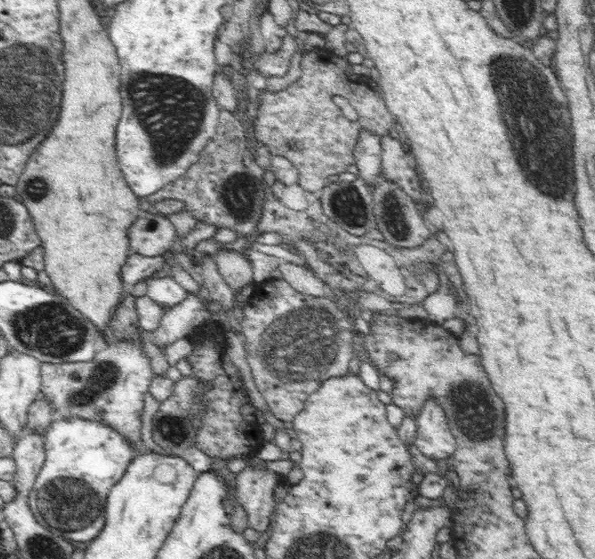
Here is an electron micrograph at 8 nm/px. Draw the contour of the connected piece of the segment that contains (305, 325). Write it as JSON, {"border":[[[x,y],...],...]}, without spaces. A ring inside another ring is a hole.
{"border":[[[282,278],[253,285],[253,289],[248,304],[243,308],[242,318],[247,363],[251,367],[254,383],[266,400],[269,411],[282,421],[293,421],[292,417],[301,413],[306,398],[314,393],[324,380],[343,376],[349,372],[348,363],[356,357],[352,347],[354,331],[342,313],[342,307],[330,297],[307,296],[294,290]]]}

